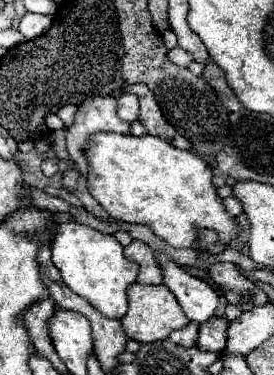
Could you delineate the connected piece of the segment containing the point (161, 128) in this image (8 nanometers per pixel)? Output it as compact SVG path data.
M125 84L123 86L123 94L137 94L139 98L139 122L149 130L151 136L159 136L163 140L167 140L169 144L173 144L175 148L181 148L181 150L189 150L191 144L177 132L173 130L167 120L163 118L157 102L155 102L155 96L153 92L145 86L145 84Z

